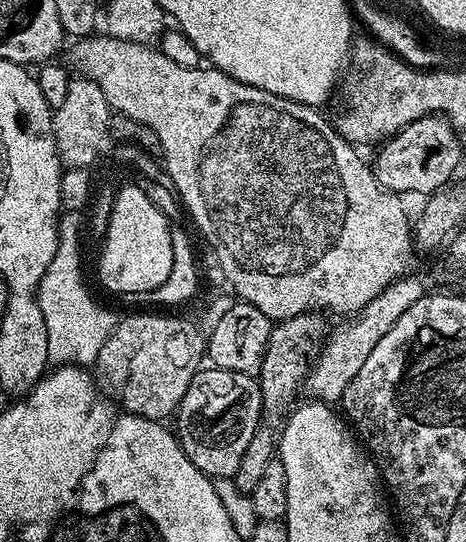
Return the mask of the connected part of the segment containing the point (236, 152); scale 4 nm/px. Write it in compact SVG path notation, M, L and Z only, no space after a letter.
M92 33L76 42L79 43L75 47L75 59L79 62L78 74L84 79L91 79L100 87L112 112L120 111L121 114L128 115L133 122L148 127L155 134L155 139L163 150L162 162L167 175L172 179L174 194L183 198L184 205L191 212L192 221L207 238L206 246L211 251L219 247L214 258L242 302L261 309L261 313L265 313L265 317L273 321L322 311L354 313L369 305L369 301L373 301L373 297L377 297L377 293L384 291L394 279L412 274L414 267L411 266L415 263L416 255L413 250L413 223L409 215L407 219L407 211L403 208L404 200L394 191L385 189L381 181L377 181L372 164L368 160L366 163L351 148L352 144L335 130L332 120L326 119L322 110L307 107L304 103L294 103L285 97L277 97L253 85L245 85L210 65L185 68L184 65L171 61L158 46L115 39L108 33L99 34Z

